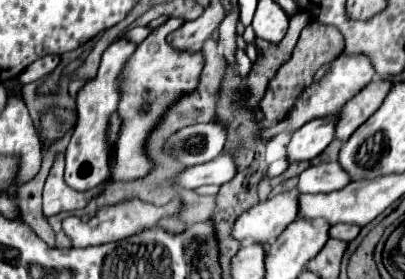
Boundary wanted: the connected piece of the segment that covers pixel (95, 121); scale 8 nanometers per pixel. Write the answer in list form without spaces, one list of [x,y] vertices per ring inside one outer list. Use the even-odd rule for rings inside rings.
[[[114,41],[108,45],[102,53],[102,63],[98,69],[98,75],[94,81],[86,83],[76,97],[78,103],[78,125],[76,131],[70,139],[70,143],[65,152],[64,181],[68,187],[76,191],[90,191],[98,187],[104,179],[110,175],[110,145],[108,145],[108,133],[110,133],[110,117],[116,111],[118,105],[118,77],[128,61],[128,57],[134,53],[136,45],[130,41]]]

